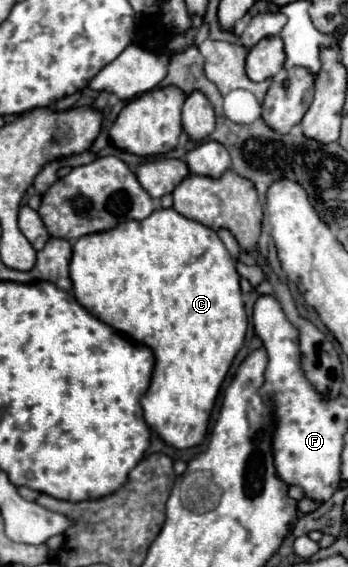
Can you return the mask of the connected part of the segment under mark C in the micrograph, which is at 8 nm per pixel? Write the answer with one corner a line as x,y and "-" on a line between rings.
161,209
161,211
153,211
147,219
143,221
125,221
121,225
117,225
111,231
105,233
95,233
95,235
85,235
81,239
77,239
77,243
73,245
73,259
71,259
71,281
73,281
73,295
75,299
97,319
105,321
109,327
113,327
115,331
131,337
137,343
147,345
153,355
155,355
155,371
153,371
153,379
151,385
147,389
147,393
141,399
143,405
143,413
145,413
145,421
149,425
149,429
153,433
159,435
159,439
175,449
191,449
203,443
205,435
207,435
207,427
209,427
209,417
211,411
215,407
215,399
219,395
219,389
225,381
225,375
237,355
237,351
241,349
245,341
245,331
247,331
247,313
245,313
245,305
242,299
242,291
240,288
240,275
235,269
235,261
229,255
229,251
225,249
223,241
219,239
219,235
197,223
191,219
185,219
183,215
179,215
175,209

